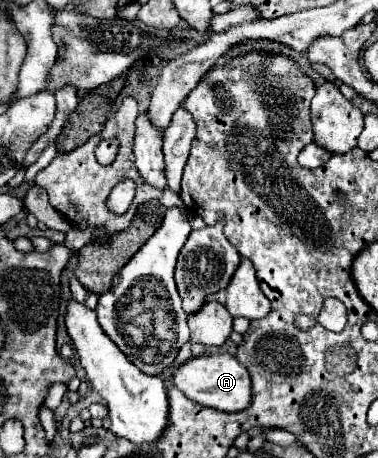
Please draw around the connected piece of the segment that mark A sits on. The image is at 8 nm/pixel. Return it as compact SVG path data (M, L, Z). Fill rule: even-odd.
M203 354L181 364L173 374L173 384L193 402L223 412L241 412L251 402L251 378L247 368L231 354Z

